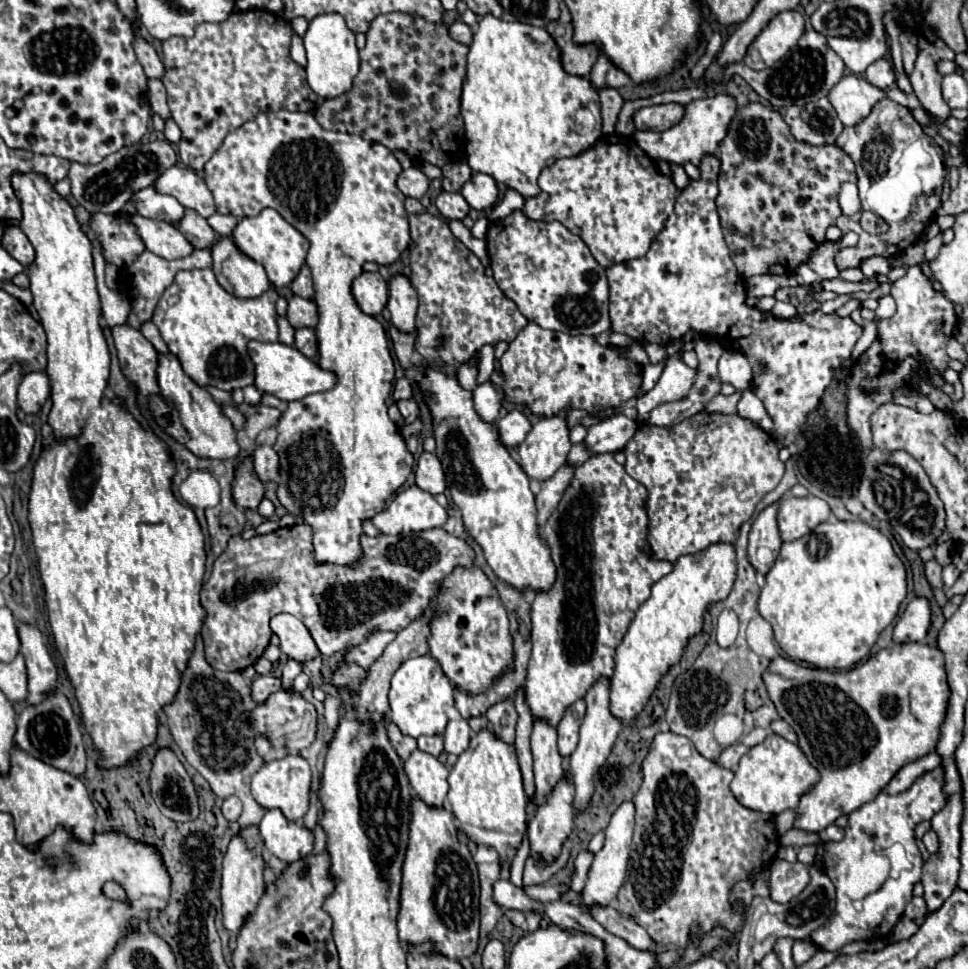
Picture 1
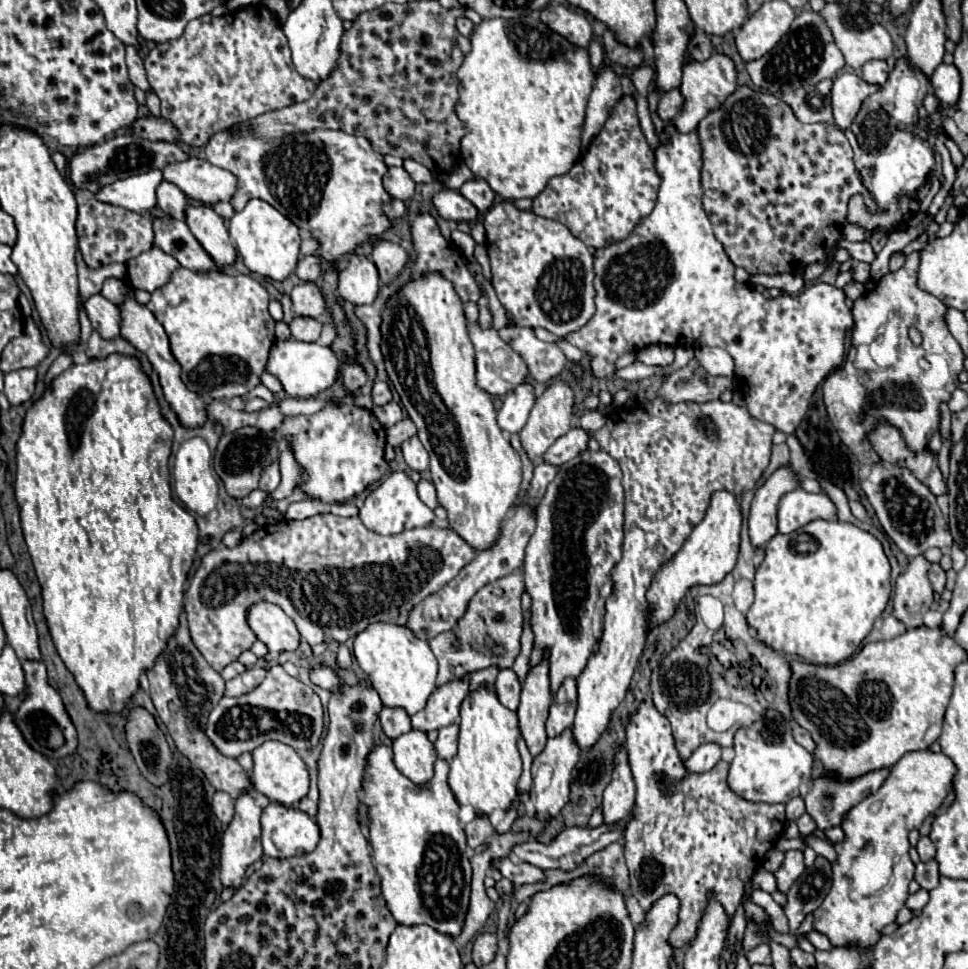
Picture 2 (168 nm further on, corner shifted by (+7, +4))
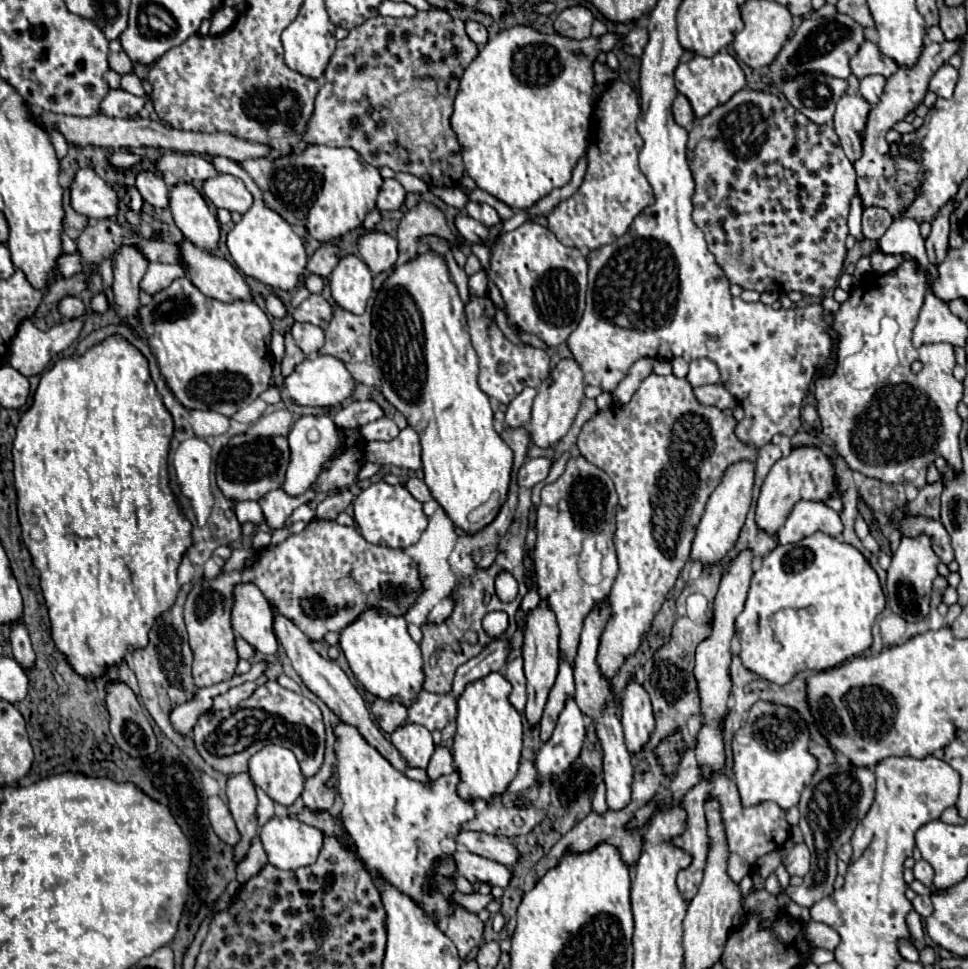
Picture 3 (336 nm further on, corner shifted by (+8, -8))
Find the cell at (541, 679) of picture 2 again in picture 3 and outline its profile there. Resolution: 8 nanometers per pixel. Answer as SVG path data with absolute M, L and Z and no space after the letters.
M540 600L540 604L528 612L526 618L526 634L524 634L524 646L522 646L522 656L524 656L524 674L528 680L528 704L524 708L524 714L532 726L540 722L540 714L544 710L544 702L548 700L548 690L552 690L558 674L558 636L560 628L556 624L556 616L550 610L546 600Z

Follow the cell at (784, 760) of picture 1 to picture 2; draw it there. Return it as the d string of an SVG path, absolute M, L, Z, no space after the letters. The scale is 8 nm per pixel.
M769 714L763 720L753 722L751 726L739 728L735 734L735 758L729 770L729 788L749 802L769 802L769 804L785 804L791 798L799 796L799 788L805 780L811 780L813 756L803 746L799 746L793 736L789 724L781 714Z

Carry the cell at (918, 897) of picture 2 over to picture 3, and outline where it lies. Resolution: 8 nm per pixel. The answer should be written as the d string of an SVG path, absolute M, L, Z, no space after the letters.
M916 896L916 898L912 900L912 906L914 906L914 910L916 910L920 916L924 916L924 918L928 918L928 916L932 914L930 896Z

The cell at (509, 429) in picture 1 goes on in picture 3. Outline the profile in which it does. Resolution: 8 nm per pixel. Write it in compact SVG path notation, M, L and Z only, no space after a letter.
M524 388L524 390L508 404L504 426L508 426L508 428L524 426L524 424L530 420L534 396L536 396L536 390L534 390L534 388Z

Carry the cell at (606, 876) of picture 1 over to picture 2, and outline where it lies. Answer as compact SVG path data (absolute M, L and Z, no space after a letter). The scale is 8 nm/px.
M621 746L619 752L615 754L613 780L603 794L603 806L601 806L603 822L607 826L617 826L631 814L633 804L635 804L635 784L627 764L627 752Z

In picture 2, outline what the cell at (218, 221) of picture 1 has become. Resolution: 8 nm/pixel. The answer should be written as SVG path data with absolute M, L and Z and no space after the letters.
M191 202L191 206L209 206L209 208L213 208L221 218L225 218L225 220L229 220L231 216L233 216L233 206L229 204L229 202L215 202L215 204L201 204L201 202Z

